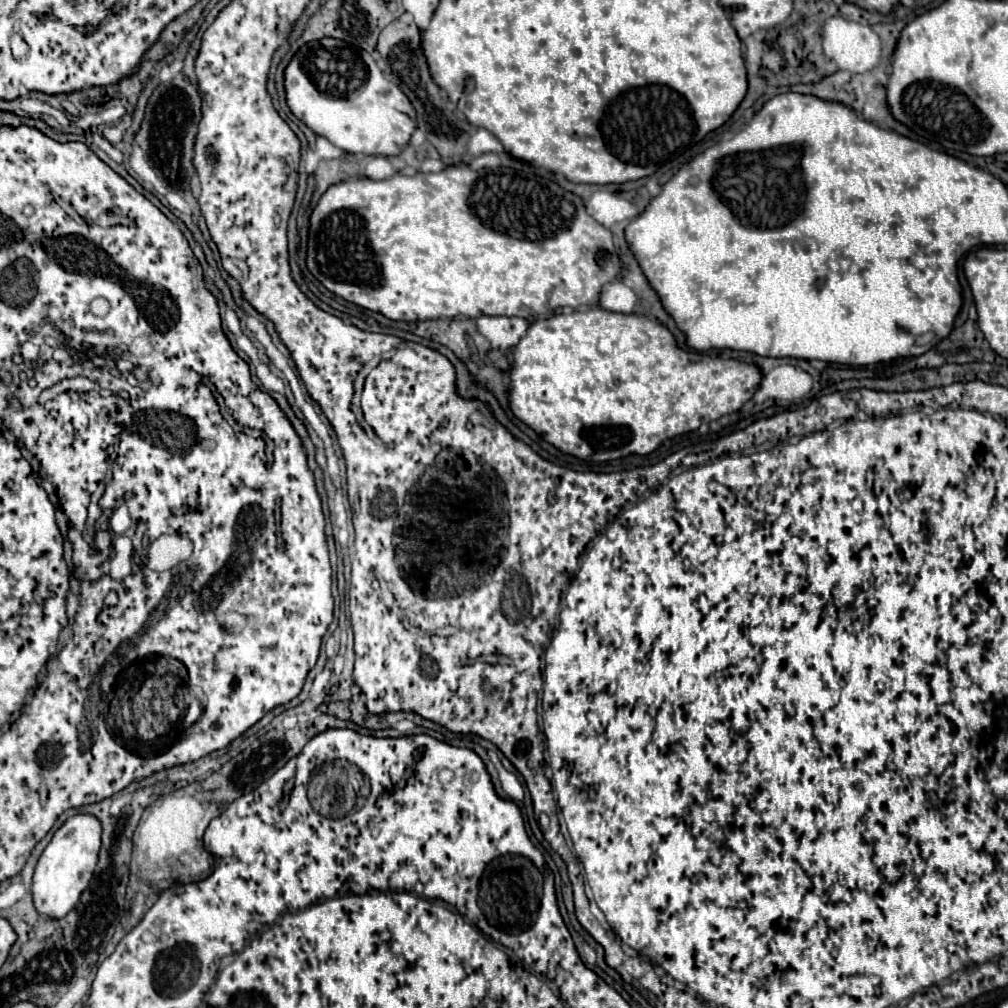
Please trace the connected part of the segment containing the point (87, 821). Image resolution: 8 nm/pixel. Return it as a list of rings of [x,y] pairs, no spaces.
[[[73,815],[69,817],[53,835],[51,843],[45,847],[33,875],[33,901],[39,913],[47,917],[61,919],[65,917],[75,903],[79,901],[81,893],[87,889],[101,847],[101,821],[93,815]]]

